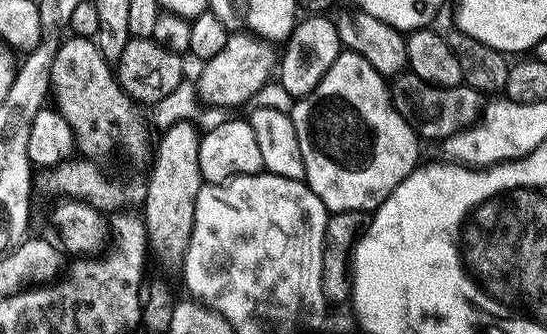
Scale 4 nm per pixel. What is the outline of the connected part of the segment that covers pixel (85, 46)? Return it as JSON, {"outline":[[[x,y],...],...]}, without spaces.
{"outline":[[[72,33],[63,40],[54,57],[51,94],[56,95],[54,106],[66,117],[76,138],[76,151],[83,158],[101,161],[121,151],[130,162],[140,163],[153,154],[154,139],[148,136],[149,124],[146,119],[144,124],[141,108],[116,82],[113,64],[104,59],[95,38]]]}

